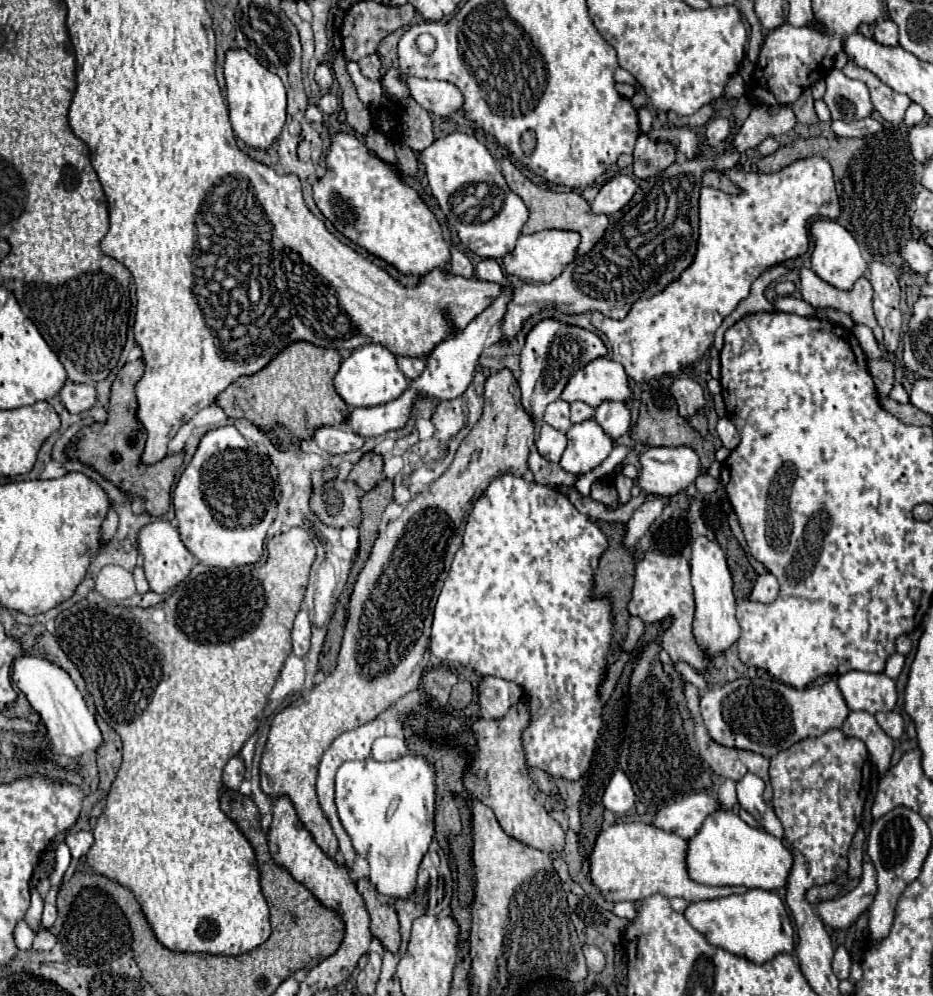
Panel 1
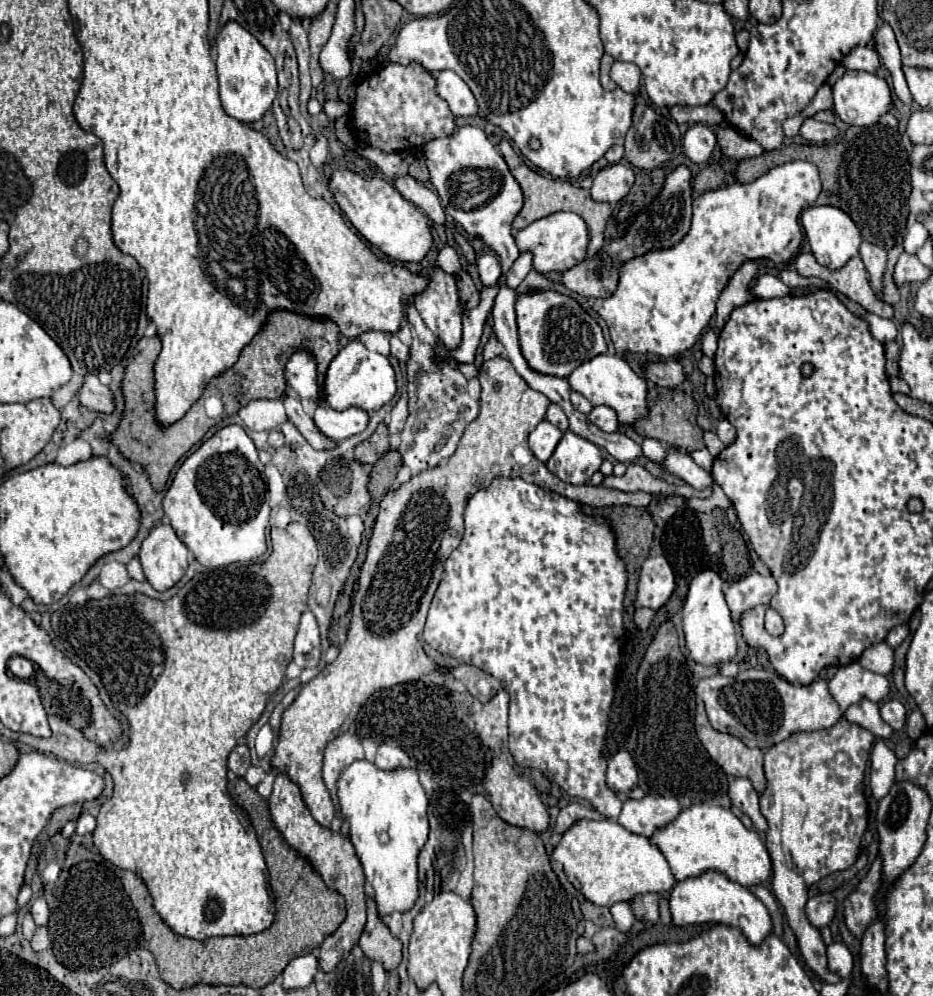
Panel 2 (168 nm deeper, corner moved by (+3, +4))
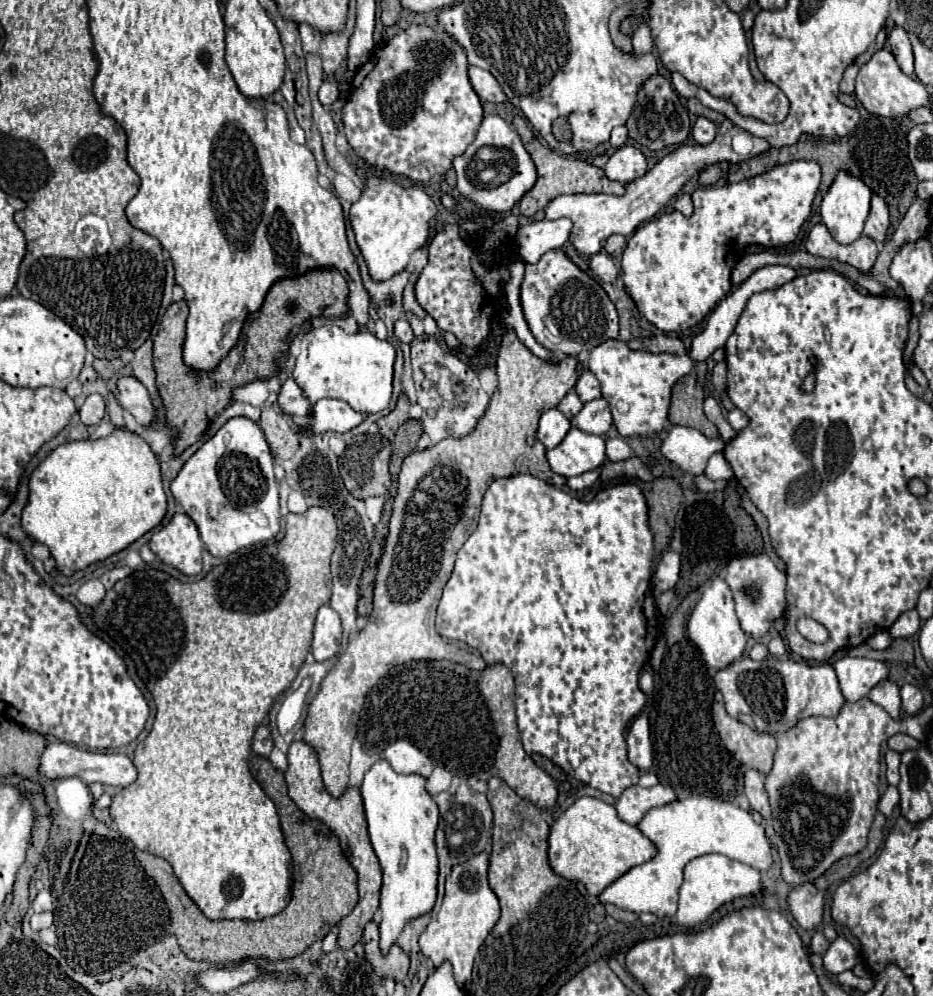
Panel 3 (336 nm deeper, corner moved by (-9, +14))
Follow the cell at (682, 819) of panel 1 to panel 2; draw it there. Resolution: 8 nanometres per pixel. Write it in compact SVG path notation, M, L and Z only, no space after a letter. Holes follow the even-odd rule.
M645 796L643 800L627 800L619 814L619 824L635 834L651 838L655 830L671 824L681 810L683 808L677 798Z

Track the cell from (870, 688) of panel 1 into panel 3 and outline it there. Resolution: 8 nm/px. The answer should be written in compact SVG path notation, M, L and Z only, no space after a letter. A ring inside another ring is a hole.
M845 656L833 662L833 670L837 674L841 694L847 702L857 702L865 698L875 684L889 678L887 664L871 658Z

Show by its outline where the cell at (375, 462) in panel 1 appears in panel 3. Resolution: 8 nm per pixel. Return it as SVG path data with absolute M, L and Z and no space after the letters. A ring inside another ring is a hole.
M401 394L399 400L397 400L397 406L395 406L387 416L383 416L383 418L377 420L379 432L381 432L387 440L393 440L397 428L409 418L409 406L411 406L411 404L409 404L407 394Z

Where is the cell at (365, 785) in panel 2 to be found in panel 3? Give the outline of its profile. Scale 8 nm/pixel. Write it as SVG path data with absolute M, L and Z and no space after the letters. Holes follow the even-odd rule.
M377 760L365 774L365 780L361 784L361 796L365 804L371 844L383 868L379 902L379 948L383 954L387 954L389 948L397 942L403 926L413 918L429 914L435 904L439 874L435 830L439 810L435 800L425 790L423 776L397 774L391 764L387 764L387 760Z

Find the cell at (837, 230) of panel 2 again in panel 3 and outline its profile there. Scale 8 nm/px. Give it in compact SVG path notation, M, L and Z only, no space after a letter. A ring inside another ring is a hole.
M839 170L831 188L823 196L821 202L821 218L823 224L829 228L831 236L841 244L851 244L863 234L863 224L869 216L869 202L871 202L871 190L859 180L859 176L851 176L847 170Z

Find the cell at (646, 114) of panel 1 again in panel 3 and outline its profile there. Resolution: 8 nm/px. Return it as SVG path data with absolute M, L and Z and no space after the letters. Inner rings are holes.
M643 20L639 24L639 28L635 30L633 34L633 50L637 54L645 54L645 52L651 52L653 48L653 38L651 38L651 28L649 28L649 22Z

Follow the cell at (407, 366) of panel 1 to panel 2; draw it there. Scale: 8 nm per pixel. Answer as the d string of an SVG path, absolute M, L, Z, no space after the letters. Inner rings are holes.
M391 336L391 356L395 356L401 364L405 364L409 358L409 346L403 344L397 336Z

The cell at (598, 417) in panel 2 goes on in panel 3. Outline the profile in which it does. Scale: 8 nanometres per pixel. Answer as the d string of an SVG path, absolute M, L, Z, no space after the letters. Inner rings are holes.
M603 398L583 404L581 412L575 414L575 418L571 418L571 426L597 436L605 434L611 428L611 424L613 424L613 418L609 412L609 404Z

